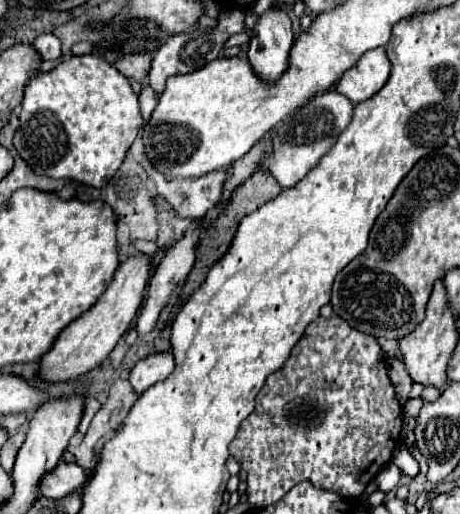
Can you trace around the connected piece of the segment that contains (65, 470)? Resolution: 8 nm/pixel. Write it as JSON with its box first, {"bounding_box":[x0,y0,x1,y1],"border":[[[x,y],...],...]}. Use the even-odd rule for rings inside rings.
{"bounding_box":[39,460,87,498],"border":[[[61,460],[51,472],[45,472],[39,482],[39,494],[45,498],[61,498],[69,494],[71,490],[81,490],[87,482],[87,474],[77,464],[67,464]]]}

